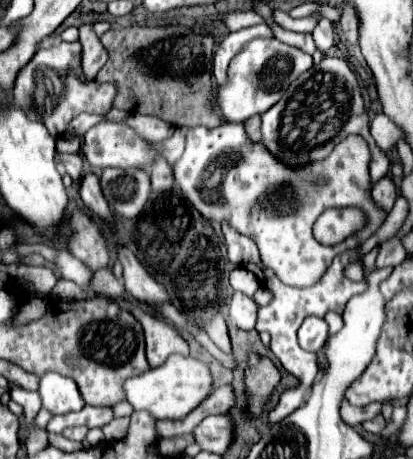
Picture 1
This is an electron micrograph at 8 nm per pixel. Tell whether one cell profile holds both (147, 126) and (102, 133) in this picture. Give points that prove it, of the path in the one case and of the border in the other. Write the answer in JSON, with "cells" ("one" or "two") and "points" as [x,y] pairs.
{"cells":"two","points":[[120,120],[123,124],[126,124],[128,125],[128,127],[131,127],[142,139],[145,139],[147,142],[149,142]]}

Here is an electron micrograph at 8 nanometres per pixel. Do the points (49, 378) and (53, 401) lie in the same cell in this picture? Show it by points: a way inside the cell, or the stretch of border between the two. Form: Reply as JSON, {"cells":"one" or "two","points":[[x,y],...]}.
{"cells":"one","points":[[49,390]]}

